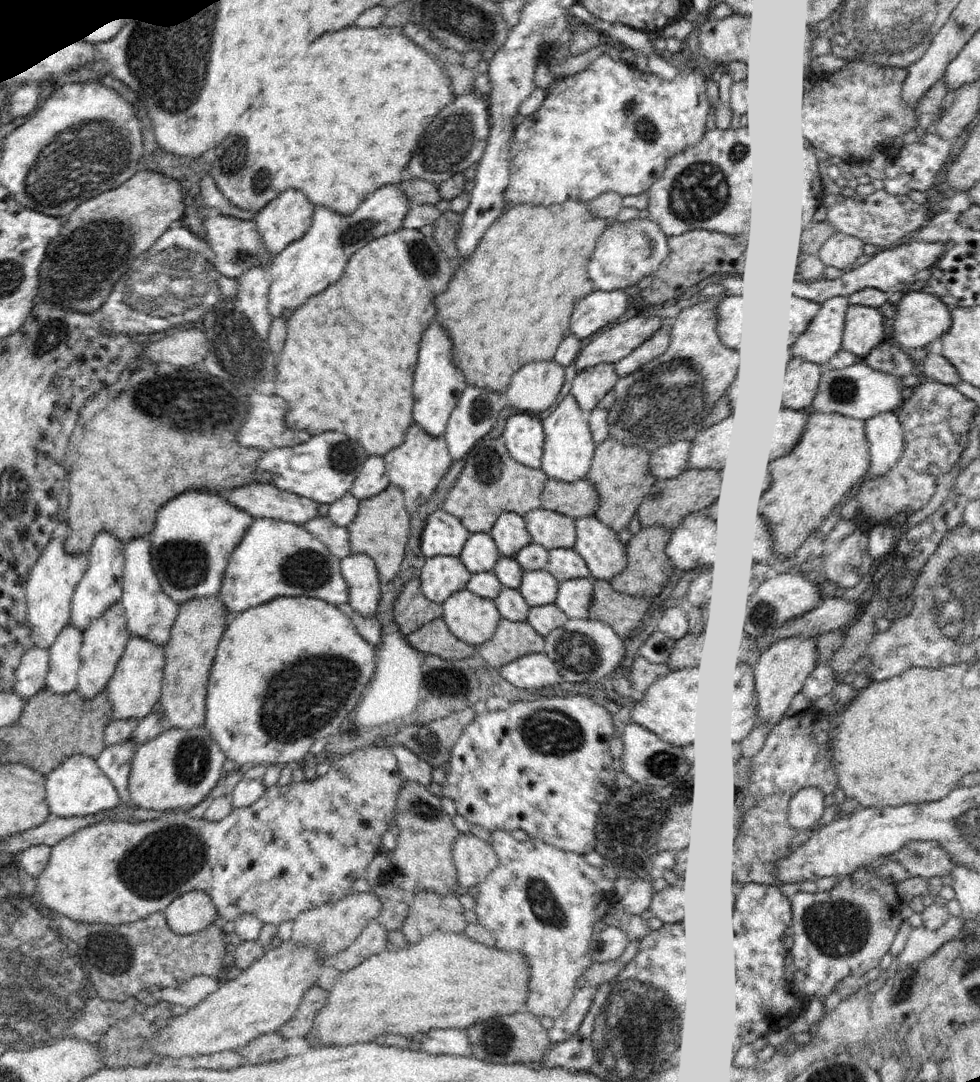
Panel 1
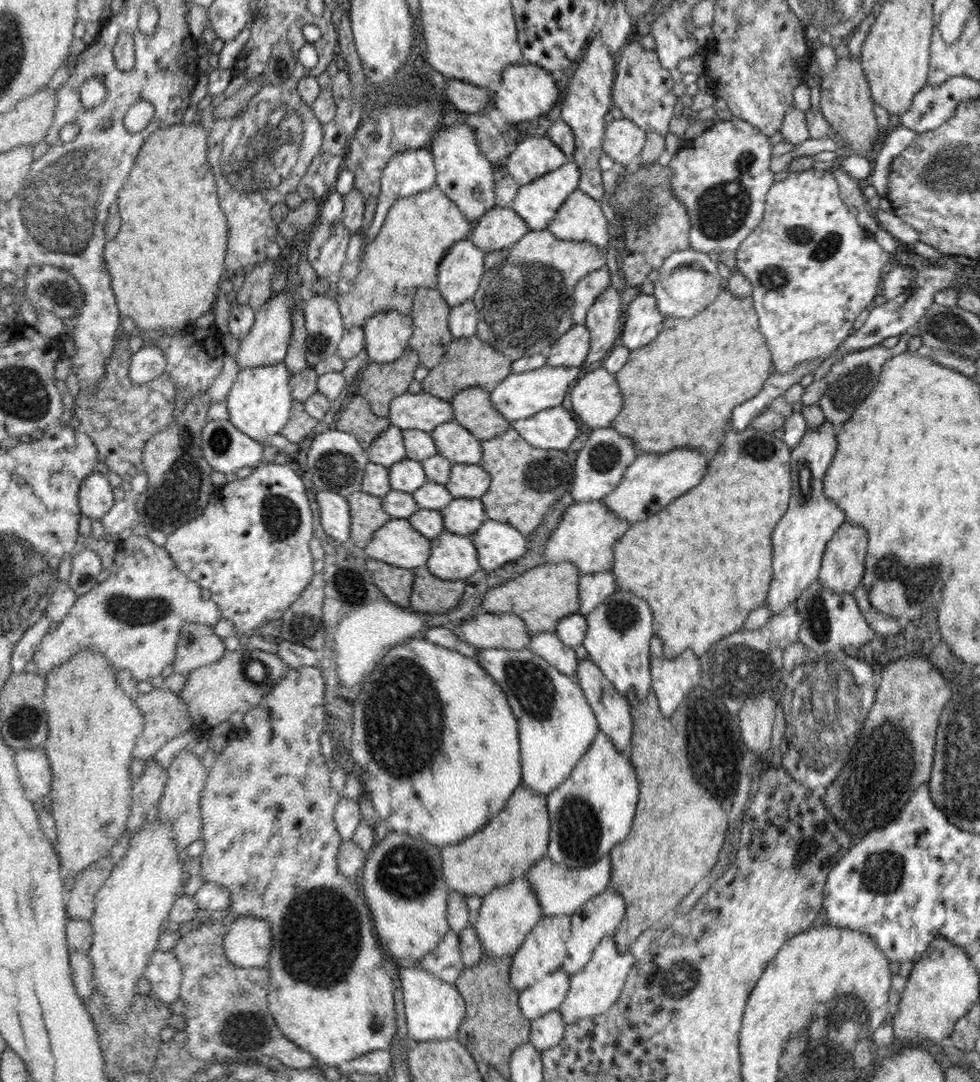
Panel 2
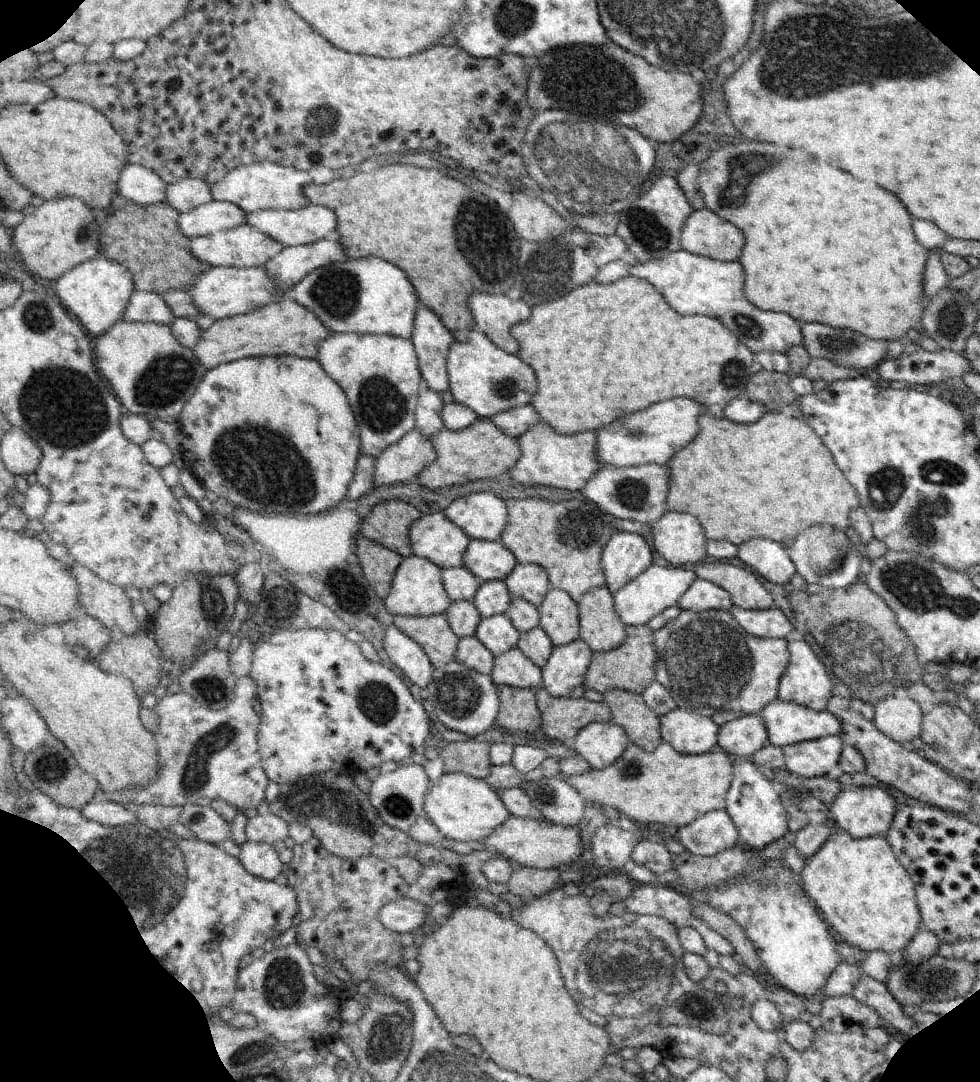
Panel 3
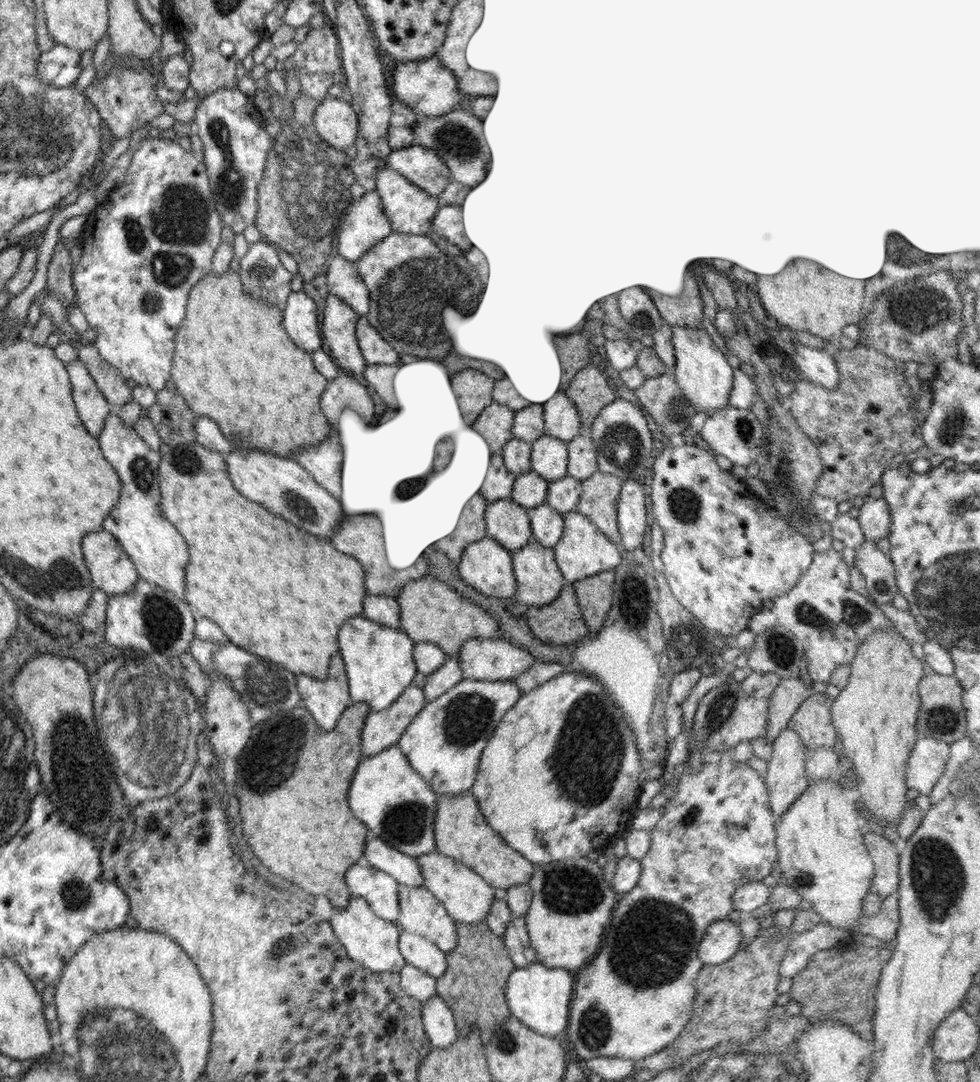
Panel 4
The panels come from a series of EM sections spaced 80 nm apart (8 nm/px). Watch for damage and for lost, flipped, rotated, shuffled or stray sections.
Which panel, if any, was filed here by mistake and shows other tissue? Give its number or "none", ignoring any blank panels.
none

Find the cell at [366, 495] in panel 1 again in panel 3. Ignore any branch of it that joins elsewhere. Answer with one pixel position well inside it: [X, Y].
[517, 420]

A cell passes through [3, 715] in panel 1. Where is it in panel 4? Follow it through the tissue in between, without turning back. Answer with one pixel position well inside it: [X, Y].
[439, 1022]

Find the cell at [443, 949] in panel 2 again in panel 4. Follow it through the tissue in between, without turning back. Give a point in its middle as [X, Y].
[516, 938]

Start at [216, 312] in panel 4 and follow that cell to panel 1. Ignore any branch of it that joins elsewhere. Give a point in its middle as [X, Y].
[514, 302]

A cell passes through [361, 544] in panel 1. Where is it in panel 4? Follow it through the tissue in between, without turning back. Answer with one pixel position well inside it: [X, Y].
[431, 613]

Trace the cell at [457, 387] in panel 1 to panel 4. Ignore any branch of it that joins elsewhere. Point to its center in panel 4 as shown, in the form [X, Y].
[284, 487]

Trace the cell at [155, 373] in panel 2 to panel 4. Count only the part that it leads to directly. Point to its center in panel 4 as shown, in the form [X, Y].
[817, 366]

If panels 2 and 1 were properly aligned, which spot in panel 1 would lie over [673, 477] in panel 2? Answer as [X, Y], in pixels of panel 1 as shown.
[436, 350]

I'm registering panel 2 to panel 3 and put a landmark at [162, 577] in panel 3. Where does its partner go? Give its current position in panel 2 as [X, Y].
[249, 735]

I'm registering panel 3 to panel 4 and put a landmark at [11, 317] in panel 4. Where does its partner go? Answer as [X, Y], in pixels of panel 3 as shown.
[953, 332]

